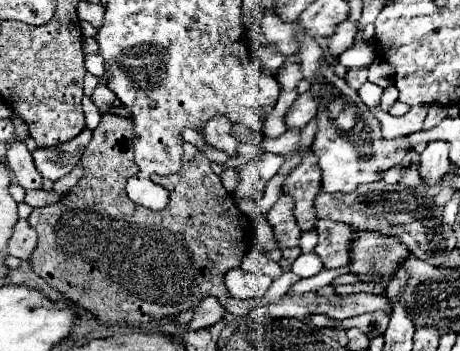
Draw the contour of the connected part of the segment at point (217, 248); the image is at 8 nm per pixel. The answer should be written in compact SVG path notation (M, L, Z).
M103 114L99 126L93 130L91 142L87 144L87 148L85 148L85 152L83 152L83 156L81 156L81 160L79 160L81 166L83 166L83 176L79 178L77 186L73 188L75 198L69 198L69 194L67 194L65 198L61 198L61 200L59 200L57 204L53 204L53 206L33 208L31 216L27 218L29 226L35 228L37 234L39 234L37 246L35 246L33 254L31 254L31 258L27 260L29 266L31 266L39 276L43 276L43 280L45 280L49 286L53 286L55 290L59 290L67 300L73 300L77 306L89 310L89 312L91 312L93 316L97 316L101 322L145 324L145 322L157 320L157 318L177 316L179 312L197 306L197 304L199 304L203 298L207 298L207 296L219 298L219 302L223 304L226 311L233 315L236 315L238 311L244 311L241 309L244 309L244 302L236 300L226 293L223 276L225 276L227 270L231 270L233 266L239 266L239 264L241 264L243 256L245 256L245 254L249 252L249 248L251 248L251 246L249 246L249 236L251 236L251 234L257 234L257 232L255 232L255 228L253 228L249 216L247 216L245 212L241 212L241 208L239 208L237 202L233 200L233 194L223 188L221 178L219 178L217 174L213 174L211 162L203 156L203 152L199 152L193 144L183 142L183 156L185 156L185 162L183 162L181 172L171 174L171 176L157 176L157 174L151 176L153 182L157 182L157 184L161 184L161 186L165 186L165 188L169 190L169 206L167 206L165 210L155 212L155 210L147 210L147 208L135 204L133 200L129 200L129 196L127 196L127 192L125 192L125 182L127 182L131 176L135 176L135 174L139 172L139 168L137 168L137 164L135 164L135 158L133 158L133 120L131 120L131 118L117 116L117 114Z

